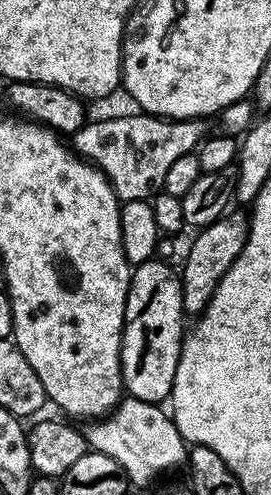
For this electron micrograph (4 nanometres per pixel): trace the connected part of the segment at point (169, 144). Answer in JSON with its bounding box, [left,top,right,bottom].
[71,112,206,201]

